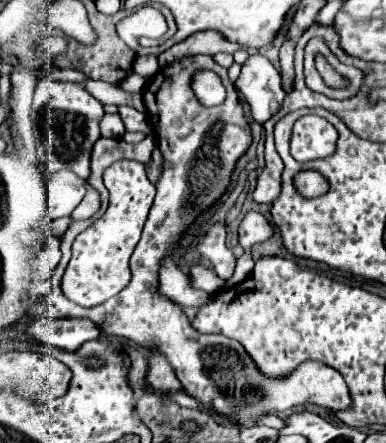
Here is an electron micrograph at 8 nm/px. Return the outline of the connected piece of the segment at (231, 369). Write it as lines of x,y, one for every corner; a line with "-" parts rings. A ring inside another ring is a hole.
195,55
185,57
181,61
175,61
167,65
163,71
159,71
153,79
149,79
149,85
143,93
143,101
151,119
151,125
155,127
157,137
151,133
141,143
127,143
121,138
103,138
95,141
91,151
91,175
87,177
87,183
99,193
101,197
101,209
85,221
73,221
69,229
61,237
61,251
63,259
51,279
51,291
41,301
45,313
37,315
53,315
53,317
85,317
97,323
101,331
107,331
109,335
121,335
127,337
139,345
151,347
151,343
167,357
171,367
175,369
177,379
181,381
185,393
193,397
197,403
209,407
213,413
227,417
229,421
237,423
239,427
253,427
257,425
259,417
287,411
295,405
315,403
319,407
335,407
345,409
351,403
349,389
343,381
343,377
319,361
303,361
299,369
293,369
287,377
279,377
271,381
271,377
263,377
259,369
255,369
255,363
251,361
249,353
243,349
231,349
231,345
239,345
237,341
225,341
223,335
201,335
197,333
181,307
177,307
173,301
163,299
155,295
157,289
157,271
159,271
159,259
169,253
175,245
181,233
193,225
193,221
201,215
203,209
209,209
219,201
223,191
229,185
233,167
237,157
241,157
249,145
251,145
251,131
243,117
243,107
239,103
239,95
235,85
227,77
227,69
219,67
211,55
-
199,69
209,69
217,73
227,89
225,103
217,107
201,107
197,97
191,93
191,77
-
159,147
163,153
163,175
157,183
157,195
155,203
149,211
143,237
133,253
131,261
131,283
111,301
105,301
103,305
83,309
79,305
69,303
69,299
61,291
61,277
69,263
69,247
73,239
83,231
83,227
89,227
95,219
99,219
107,209
107,189
103,185
103,171
107,165
113,165
115,161
123,159
136,159
148,163
153,149

